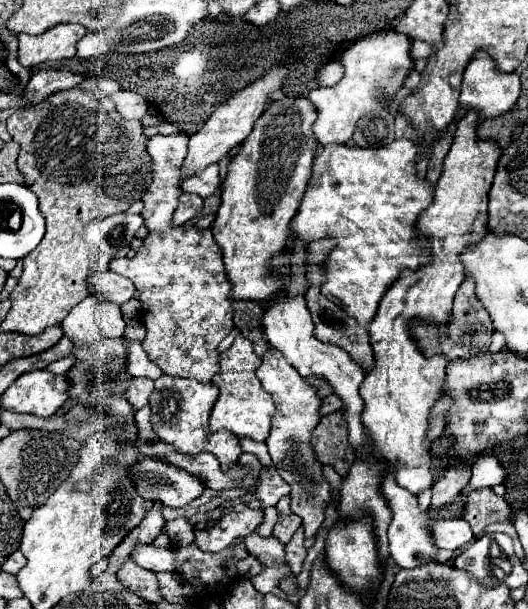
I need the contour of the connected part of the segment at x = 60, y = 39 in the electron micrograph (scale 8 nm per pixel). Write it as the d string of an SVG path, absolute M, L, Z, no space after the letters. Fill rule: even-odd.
M56 24L38 36L18 34L18 62L36 66L48 60L66 60L76 54L76 42L86 34L82 24Z

